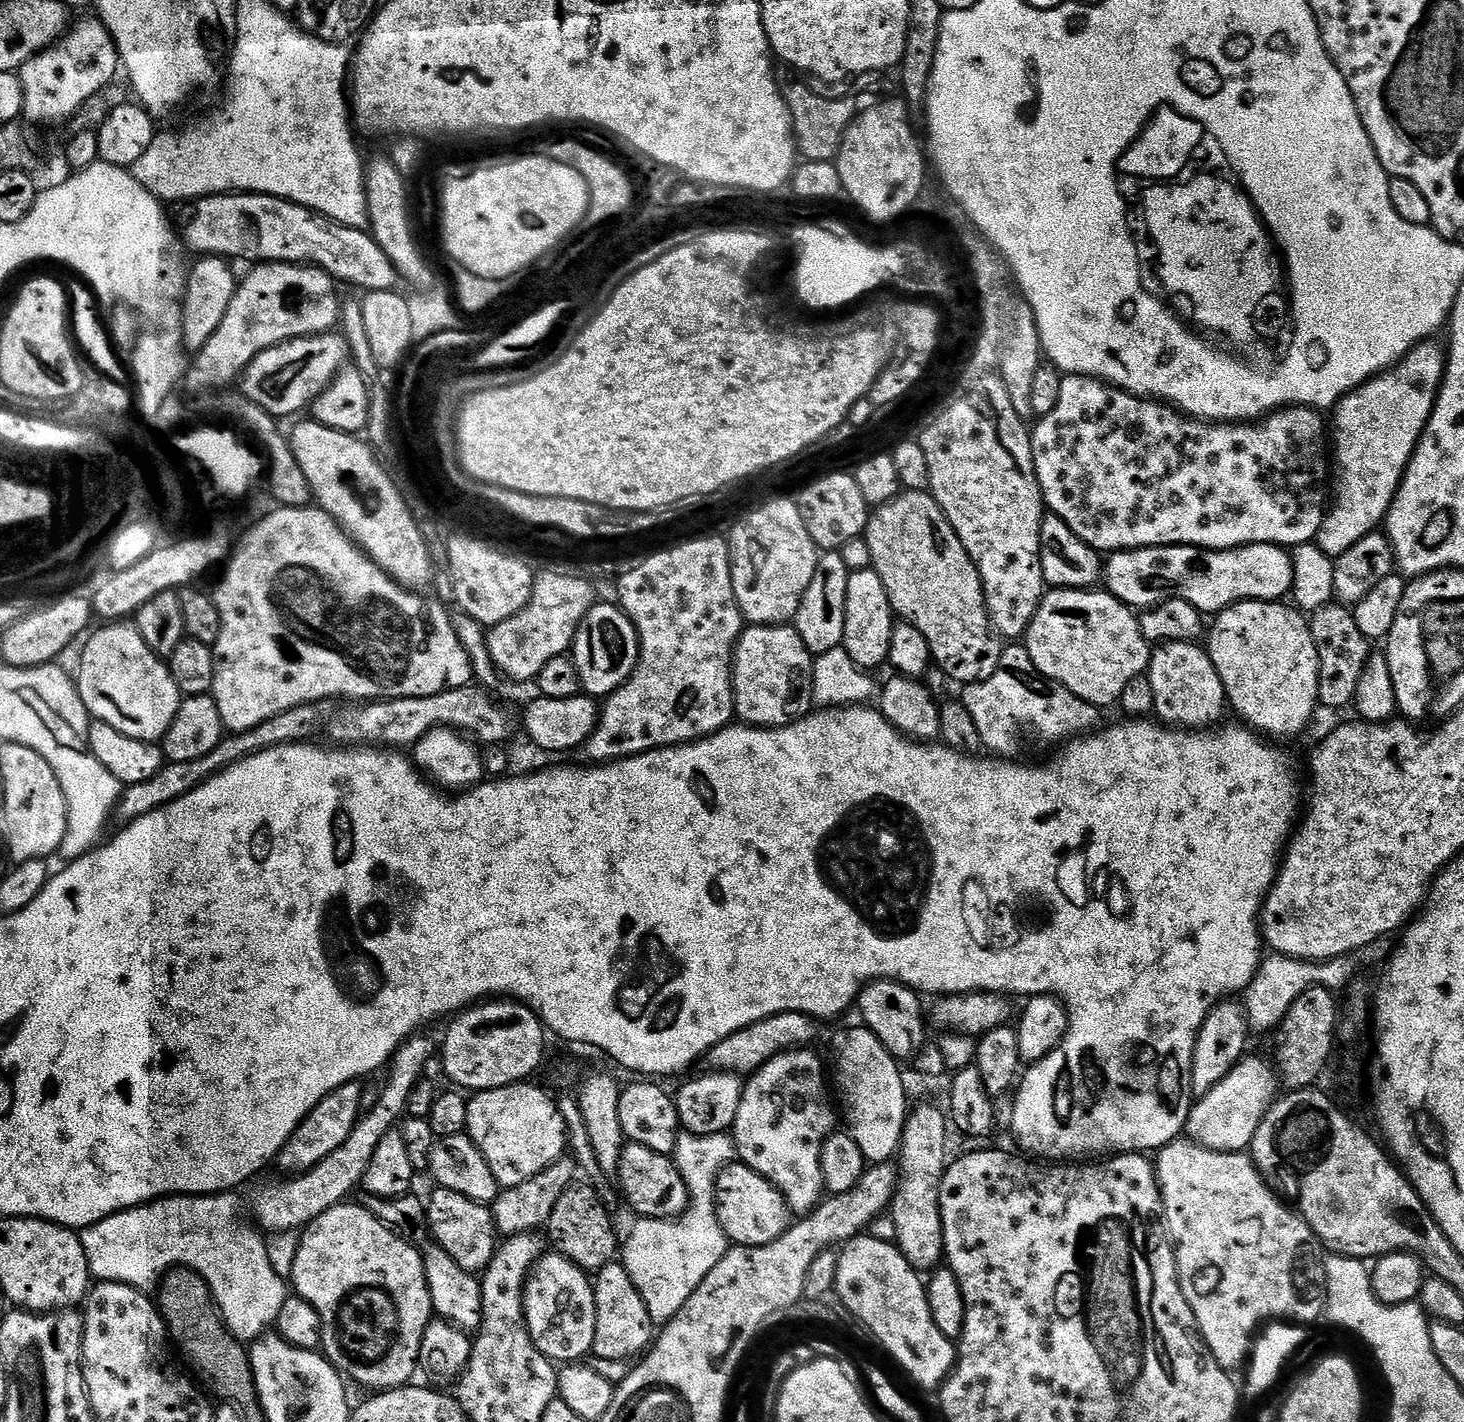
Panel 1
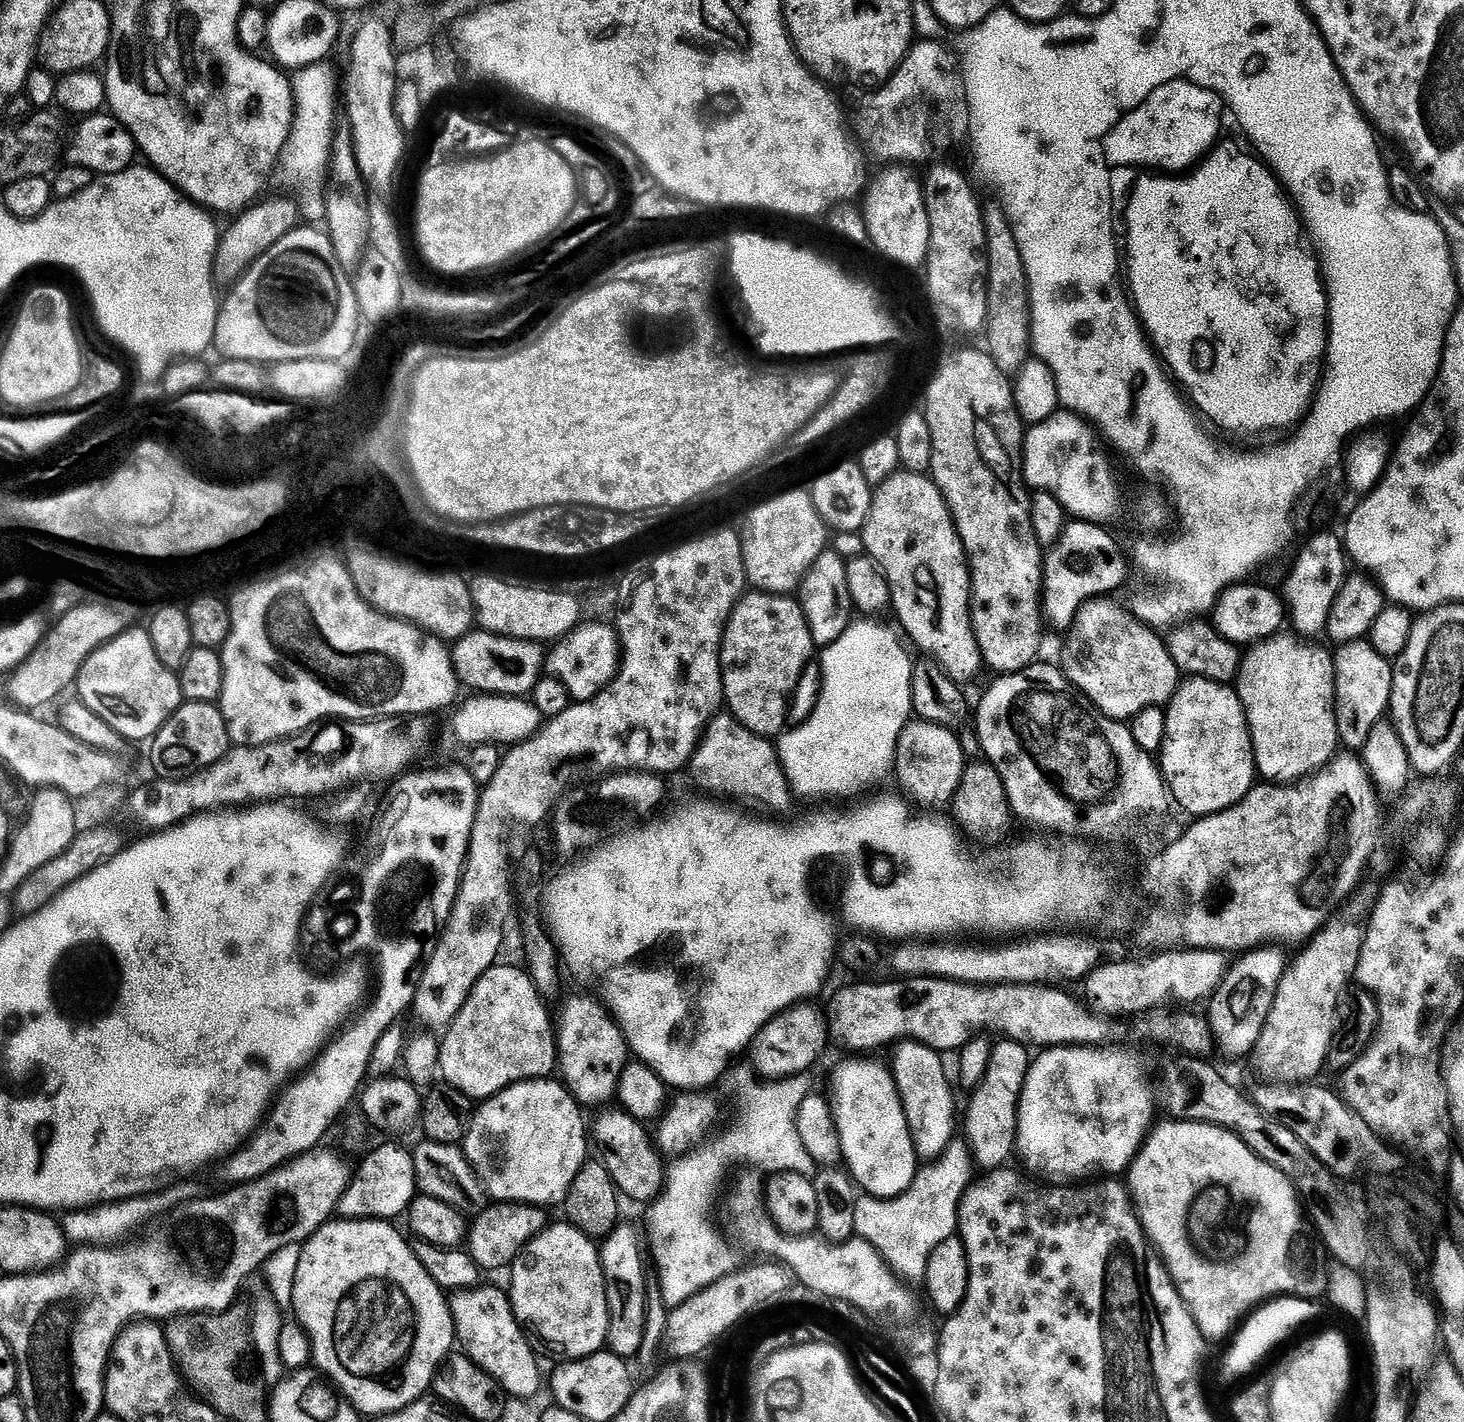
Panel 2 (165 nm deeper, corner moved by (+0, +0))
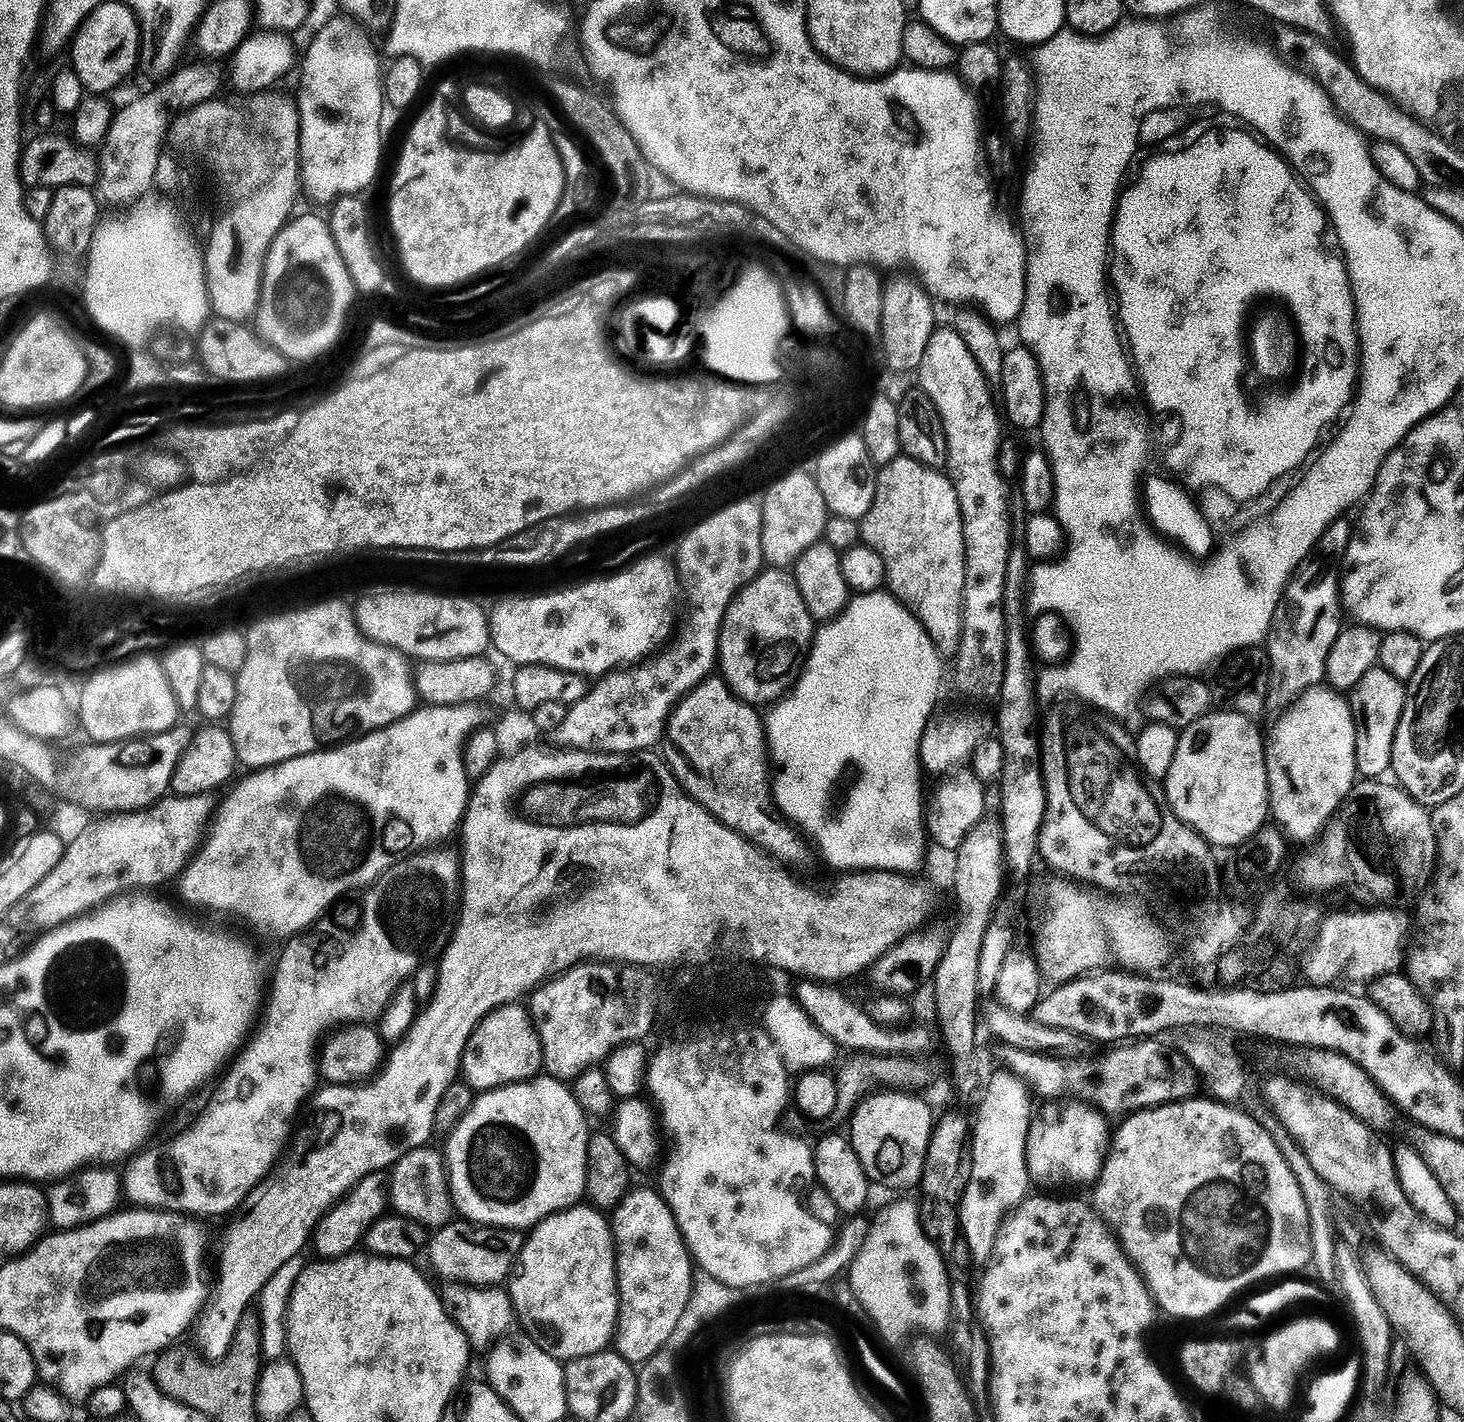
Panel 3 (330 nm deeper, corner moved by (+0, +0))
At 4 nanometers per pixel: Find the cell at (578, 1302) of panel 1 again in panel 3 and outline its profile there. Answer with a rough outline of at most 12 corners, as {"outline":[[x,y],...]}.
{"outline":[[591,1206],[541,1220],[506,1281],[555,1360],[613,1343],[616,1238]]}

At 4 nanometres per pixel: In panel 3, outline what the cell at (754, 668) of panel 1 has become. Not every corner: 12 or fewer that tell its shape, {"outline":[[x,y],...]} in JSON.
{"outline":[[764,570],[728,607],[718,668],[772,706],[800,679],[814,621],[795,575]]}

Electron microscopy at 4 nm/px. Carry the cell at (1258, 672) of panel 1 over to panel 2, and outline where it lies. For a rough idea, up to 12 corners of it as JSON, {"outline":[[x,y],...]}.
{"outline":[[1249,647],[1234,681],[1256,771],[1291,785],[1341,747],[1333,653]]}

